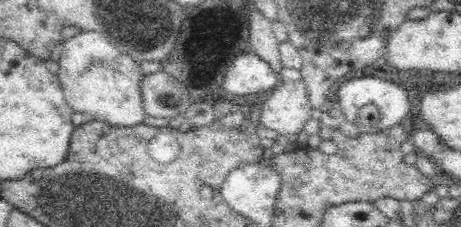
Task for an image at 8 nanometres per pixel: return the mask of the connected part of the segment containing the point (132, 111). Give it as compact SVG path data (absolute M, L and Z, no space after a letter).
M91 30L79 32L60 45L62 50L57 79L67 105L74 112L91 114L95 120L113 126L130 127L145 122L142 61L126 55L111 40Z

